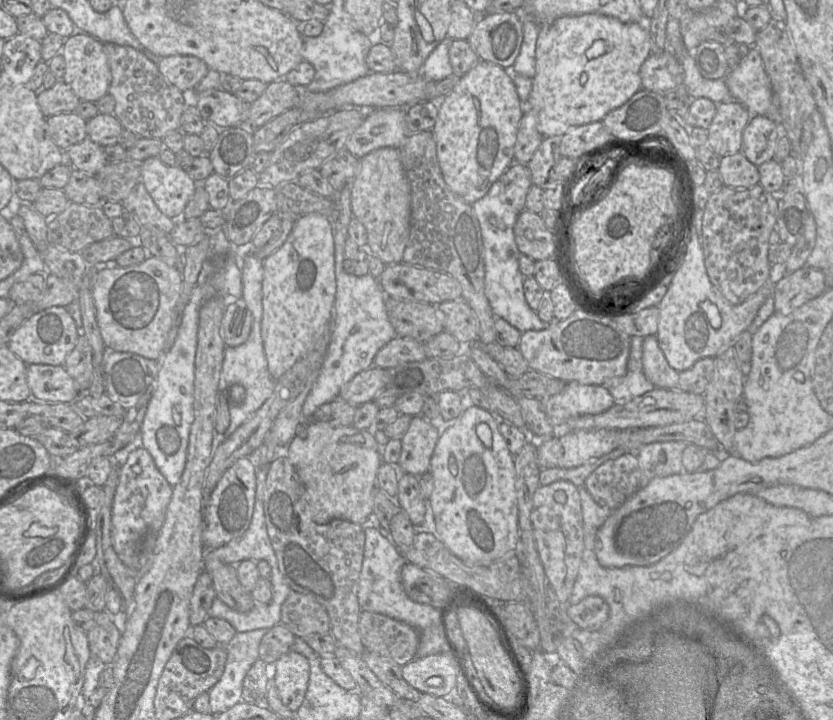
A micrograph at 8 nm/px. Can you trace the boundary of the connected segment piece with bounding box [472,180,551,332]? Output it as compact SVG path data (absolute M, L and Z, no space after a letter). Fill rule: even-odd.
M494 182L481 199L472 204L473 211L479 221L484 245L485 295L496 317L506 320L520 332L547 329L551 323L542 321L537 312L526 302L523 282L524 276L519 270L519 251L514 236L514 226L520 212L514 212L512 207L504 203L503 184Z

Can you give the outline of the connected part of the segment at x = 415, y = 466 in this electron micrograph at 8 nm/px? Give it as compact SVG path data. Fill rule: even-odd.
M413 416L408 431L401 439L400 470L417 477L429 472L440 433L422 416Z

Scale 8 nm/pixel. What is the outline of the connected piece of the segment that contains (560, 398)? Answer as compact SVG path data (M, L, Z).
M574 381L567 382L560 393L540 401L553 426L561 426L571 417L603 413L615 404L603 385L584 385Z

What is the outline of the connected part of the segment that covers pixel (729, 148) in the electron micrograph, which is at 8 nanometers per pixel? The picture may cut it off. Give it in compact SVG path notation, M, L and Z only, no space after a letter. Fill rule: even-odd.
M738 101L719 103L707 129L707 145L720 157L740 152L743 131L751 117L752 114Z

